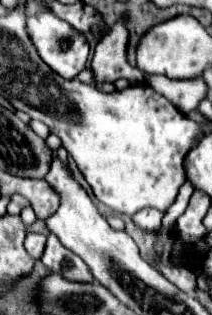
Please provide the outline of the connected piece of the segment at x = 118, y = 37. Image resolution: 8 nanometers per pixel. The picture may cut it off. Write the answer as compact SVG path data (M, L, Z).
M125 17L113 23L113 27L99 39L93 55L93 73L95 81L143 81L143 73L137 67L131 67L127 61L127 43L129 29L125 25Z

